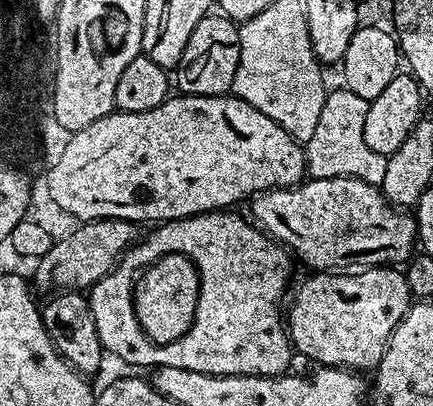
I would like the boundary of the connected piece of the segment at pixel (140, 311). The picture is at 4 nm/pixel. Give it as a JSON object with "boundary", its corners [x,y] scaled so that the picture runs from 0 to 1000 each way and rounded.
{"boundary":[[[381,618],[349,643],[307,658],[307,667],[298,672],[298,687],[312,677],[326,677],[330,687],[326,702],[316,702],[316,732],[307,741],[309,783],[316,796],[335,796],[328,823],[360,850],[397,845],[400,830],[413,835],[432,818],[455,736],[455,697],[441,653],[427,643],[427,633],[400,633],[400,623],[404,618]]]}

